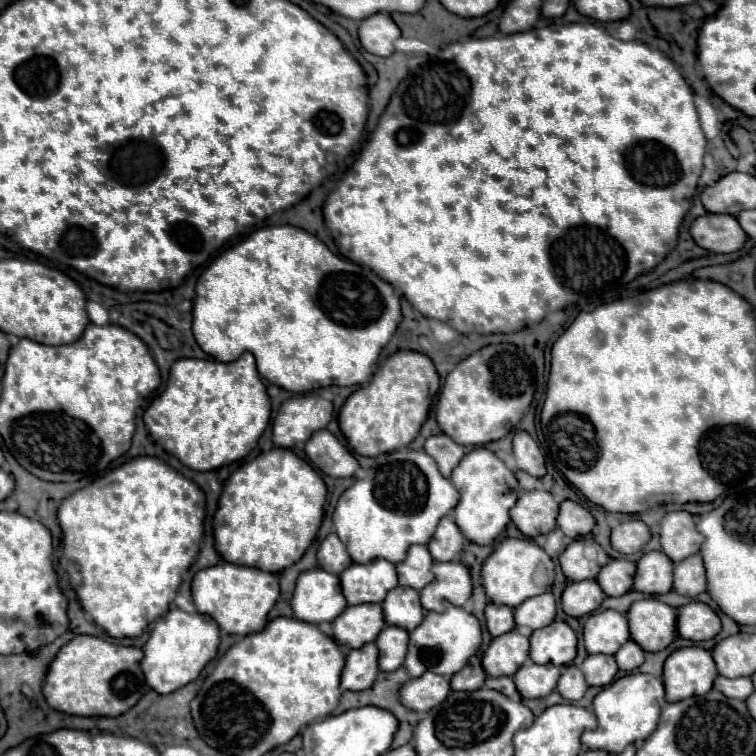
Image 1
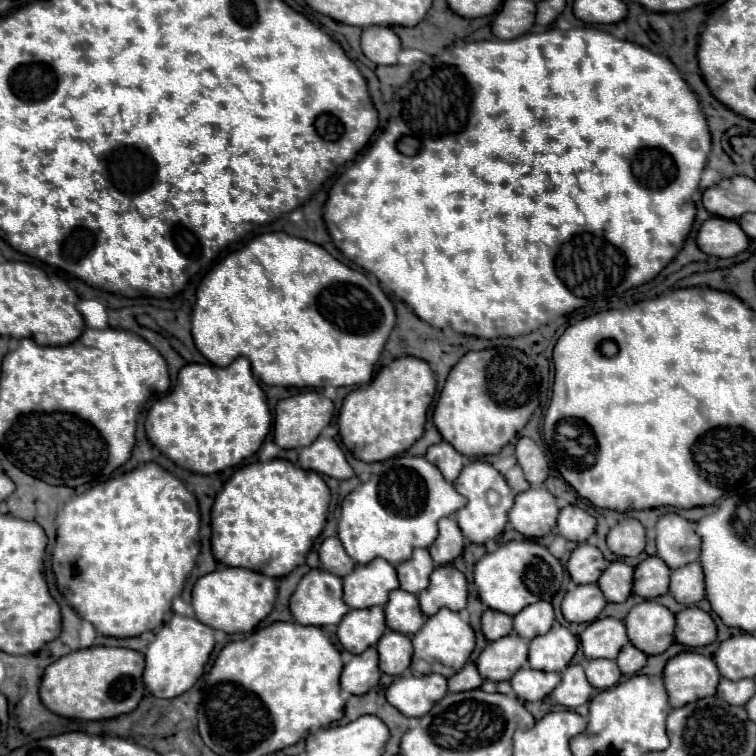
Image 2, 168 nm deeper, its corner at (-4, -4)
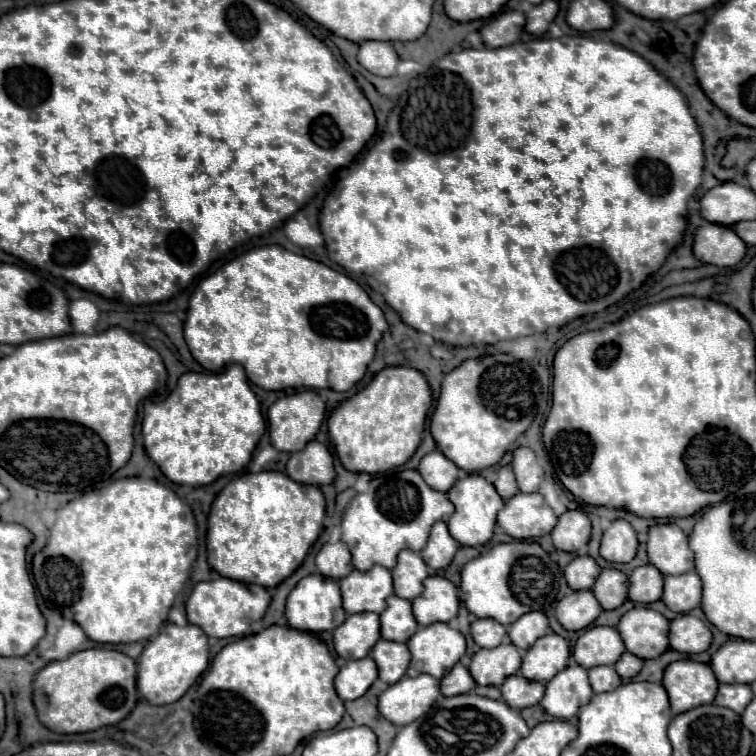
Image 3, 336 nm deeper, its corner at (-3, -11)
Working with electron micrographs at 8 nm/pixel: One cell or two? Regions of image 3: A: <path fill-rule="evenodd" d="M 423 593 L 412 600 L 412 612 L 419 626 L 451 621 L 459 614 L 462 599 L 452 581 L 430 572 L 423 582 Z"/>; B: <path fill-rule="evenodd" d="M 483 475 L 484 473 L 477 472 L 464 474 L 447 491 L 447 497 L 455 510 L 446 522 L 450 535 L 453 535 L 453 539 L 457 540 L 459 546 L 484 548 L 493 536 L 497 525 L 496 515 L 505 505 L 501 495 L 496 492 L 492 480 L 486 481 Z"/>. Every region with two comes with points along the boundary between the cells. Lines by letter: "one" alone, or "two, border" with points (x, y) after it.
A: one
B: one

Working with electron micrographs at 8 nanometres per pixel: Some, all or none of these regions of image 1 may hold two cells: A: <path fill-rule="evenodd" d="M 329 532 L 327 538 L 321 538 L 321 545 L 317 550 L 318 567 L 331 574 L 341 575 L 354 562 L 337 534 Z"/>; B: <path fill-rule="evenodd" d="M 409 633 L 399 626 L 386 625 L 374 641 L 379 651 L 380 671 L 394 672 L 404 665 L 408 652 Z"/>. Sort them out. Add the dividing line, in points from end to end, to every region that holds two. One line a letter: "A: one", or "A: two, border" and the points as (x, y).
A: one
B: one

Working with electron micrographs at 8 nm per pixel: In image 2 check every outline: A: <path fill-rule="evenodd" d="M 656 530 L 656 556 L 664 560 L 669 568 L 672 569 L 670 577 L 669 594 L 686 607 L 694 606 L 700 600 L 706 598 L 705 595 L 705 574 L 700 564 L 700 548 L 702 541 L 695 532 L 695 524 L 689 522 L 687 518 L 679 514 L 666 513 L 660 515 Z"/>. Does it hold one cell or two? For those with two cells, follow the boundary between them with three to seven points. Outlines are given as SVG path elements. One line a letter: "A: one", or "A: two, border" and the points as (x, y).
A: two, border (699, 561), (690, 561), (672, 570)

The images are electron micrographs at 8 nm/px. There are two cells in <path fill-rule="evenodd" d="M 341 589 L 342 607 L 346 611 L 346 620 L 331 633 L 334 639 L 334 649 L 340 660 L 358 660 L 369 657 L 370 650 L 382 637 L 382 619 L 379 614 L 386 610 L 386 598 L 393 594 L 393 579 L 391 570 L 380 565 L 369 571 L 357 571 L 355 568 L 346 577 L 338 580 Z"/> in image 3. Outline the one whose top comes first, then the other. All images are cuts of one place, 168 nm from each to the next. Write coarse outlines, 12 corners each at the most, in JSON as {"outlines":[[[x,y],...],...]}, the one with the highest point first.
{"outlines":[[[353,568],[337,583],[346,614],[383,614],[391,570]],[[374,612],[347,614],[331,634],[340,660],[364,659],[382,637]]]}

